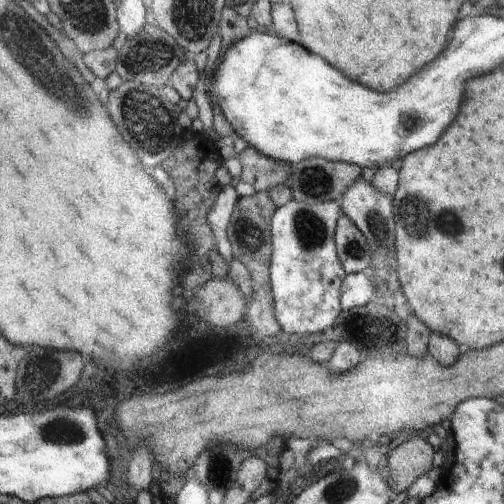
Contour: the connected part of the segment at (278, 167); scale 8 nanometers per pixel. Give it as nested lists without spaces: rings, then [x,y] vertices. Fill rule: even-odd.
[[[250,145],[238,157],[241,162],[240,179],[249,181],[256,191],[269,191],[284,185],[292,172],[289,162],[276,162]]]

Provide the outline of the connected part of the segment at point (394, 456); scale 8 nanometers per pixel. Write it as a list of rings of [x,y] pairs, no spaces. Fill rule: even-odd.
[[[422,438],[401,442],[388,454],[388,466],[392,492],[400,494],[424,474],[434,475],[432,465],[435,448]]]

